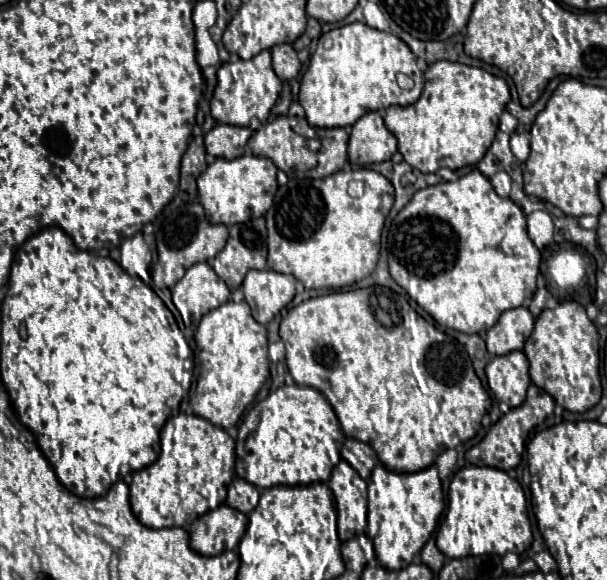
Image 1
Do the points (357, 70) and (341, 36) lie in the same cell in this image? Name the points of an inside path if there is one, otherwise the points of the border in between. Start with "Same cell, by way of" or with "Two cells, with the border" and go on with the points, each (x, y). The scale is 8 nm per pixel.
Same cell, by way of (346, 53)

